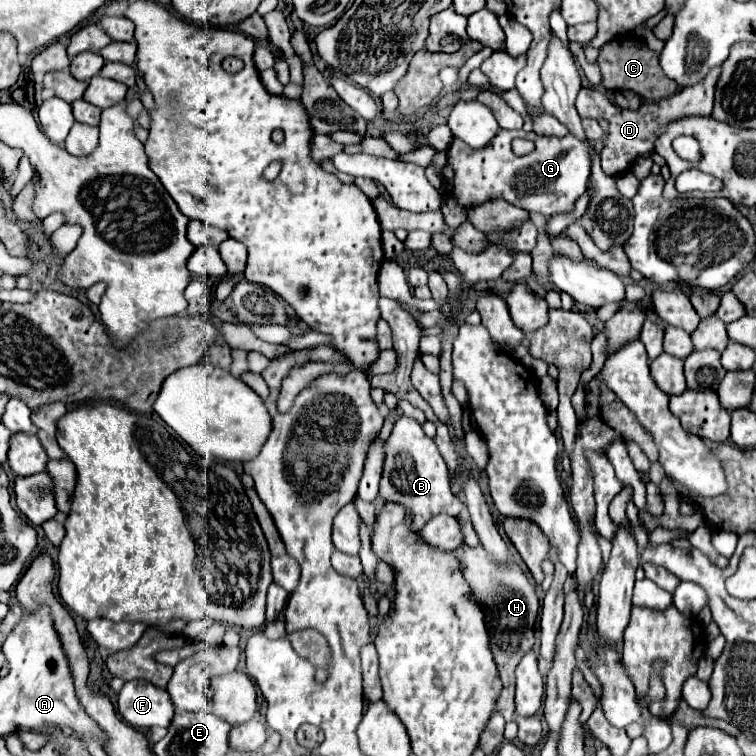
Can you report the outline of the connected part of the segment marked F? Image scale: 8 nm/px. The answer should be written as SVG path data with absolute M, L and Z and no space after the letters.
M129 680L123 684L119 698L119 714L137 728L167 728L173 718L173 702L163 688L155 688L147 680Z

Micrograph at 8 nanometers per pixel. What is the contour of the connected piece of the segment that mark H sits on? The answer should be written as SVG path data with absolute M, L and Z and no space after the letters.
M483 546L465 548L459 562L461 562L463 576L471 588L471 596L475 598L479 606L483 606L485 624L489 626L489 642L491 642L489 646L491 646L491 654L493 654L493 660L497 664L497 670L503 682L501 696L497 698L497 710L507 722L511 722L515 714L515 702L513 702L515 666L525 656L525 652L533 648L533 642L535 642L531 624L535 624L537 614L539 614L537 586L527 580L527 576L515 562L497 564L495 560L491 560Z

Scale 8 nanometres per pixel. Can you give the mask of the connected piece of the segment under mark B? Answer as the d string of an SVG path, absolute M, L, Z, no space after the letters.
M401 416L393 428L391 438L385 444L385 462L379 498L387 504L401 504L411 514L411 530L419 532L425 522L433 516L447 514L459 516L463 504L459 498L451 494L449 488L449 470L445 460L441 458L435 442L425 436L421 424L415 418Z

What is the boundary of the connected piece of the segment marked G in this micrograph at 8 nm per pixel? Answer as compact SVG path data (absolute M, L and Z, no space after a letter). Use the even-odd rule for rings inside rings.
M501 130L497 140L493 140L493 144L481 152L473 152L465 142L453 140L447 150L447 166L443 174L447 192L455 196L463 208L485 200L503 198L509 204L529 212L553 216L553 212L567 212L573 208L577 196L587 190L589 172L589 144L573 134L563 138L543 138L535 132L527 134L525 130ZM515 138L527 138L535 142L535 150L527 156L515 156L511 150L511 142Z

